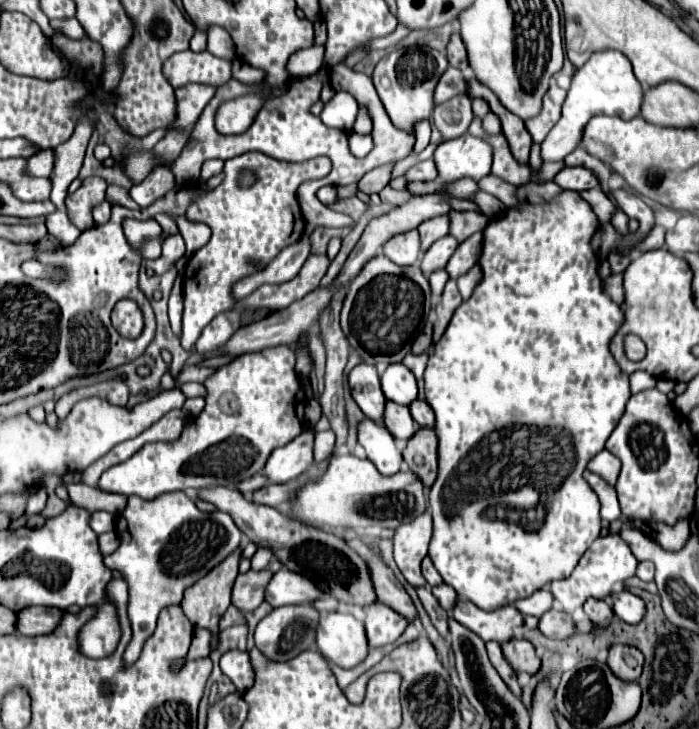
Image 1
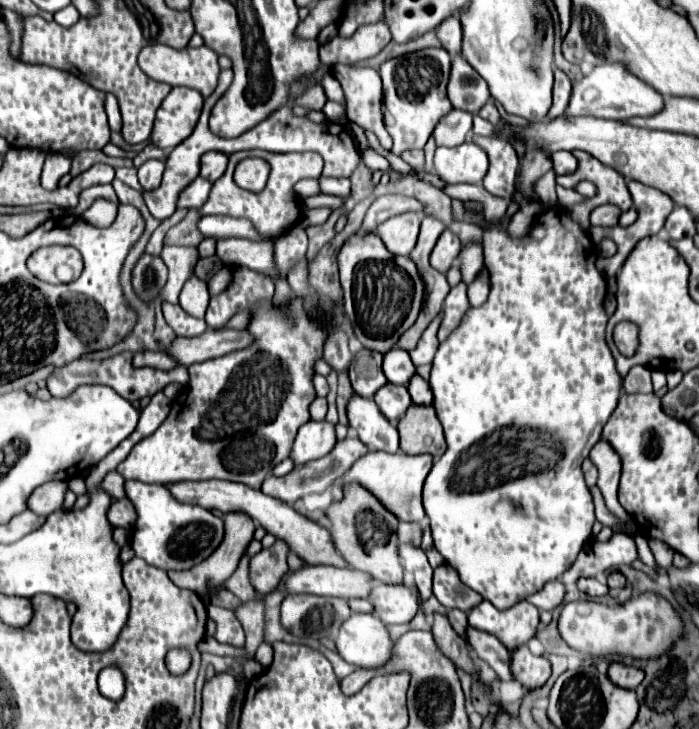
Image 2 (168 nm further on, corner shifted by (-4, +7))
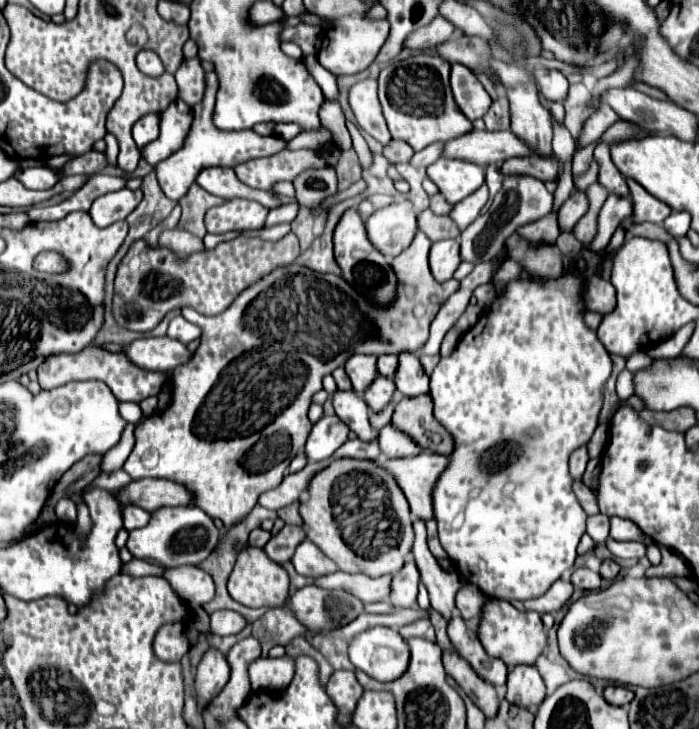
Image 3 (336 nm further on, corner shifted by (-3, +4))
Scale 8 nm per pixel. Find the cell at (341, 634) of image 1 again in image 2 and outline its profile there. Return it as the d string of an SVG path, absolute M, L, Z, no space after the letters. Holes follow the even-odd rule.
M352 614L336 634L336 650L348 664L374 668L390 658L392 640L374 614Z

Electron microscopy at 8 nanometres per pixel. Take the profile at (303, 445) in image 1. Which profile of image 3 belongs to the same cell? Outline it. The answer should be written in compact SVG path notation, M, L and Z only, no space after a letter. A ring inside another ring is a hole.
M337 415L321 417L313 425L313 431L305 445L305 453L309 461L323 461L329 459L347 439L349 439L349 429Z

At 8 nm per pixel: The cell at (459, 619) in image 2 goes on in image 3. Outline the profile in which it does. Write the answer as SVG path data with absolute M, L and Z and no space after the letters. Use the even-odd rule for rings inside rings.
M415 519L415 543L413 543L413 555L417 561L417 567L421 571L421 581L429 591L431 607L441 613L445 619L451 619L455 613L455 595L463 587L465 579L459 573L447 573L439 567L437 559L431 555L427 547L427 531L425 521Z

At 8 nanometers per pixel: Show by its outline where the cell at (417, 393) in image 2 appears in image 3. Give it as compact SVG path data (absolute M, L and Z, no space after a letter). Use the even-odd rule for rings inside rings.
M403 351L403 355L399 355L399 367L393 381L395 387L407 397L429 393L429 375L423 371L423 365L415 353Z

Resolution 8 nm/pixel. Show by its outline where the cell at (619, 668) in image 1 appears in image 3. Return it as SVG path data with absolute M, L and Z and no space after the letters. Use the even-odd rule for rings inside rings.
M609 685L605 689L605 699L607 703L611 705L617 705L617 707L625 707L631 703L633 699L633 693L627 689L627 687L619 687L619 685Z

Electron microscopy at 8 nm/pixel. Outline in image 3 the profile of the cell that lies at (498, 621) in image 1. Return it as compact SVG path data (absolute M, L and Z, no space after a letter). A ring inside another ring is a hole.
M491 599L485 603L477 627L477 637L487 655L501 659L507 667L535 665L537 657L547 647L547 633L543 631L541 617L535 611L517 611L509 601L499 599Z

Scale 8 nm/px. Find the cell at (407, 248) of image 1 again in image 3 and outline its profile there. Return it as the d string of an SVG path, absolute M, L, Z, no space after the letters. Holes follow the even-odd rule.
M397 199L391 205L375 211L365 221L365 231L385 257L395 257L407 249L417 233L417 213L407 199Z

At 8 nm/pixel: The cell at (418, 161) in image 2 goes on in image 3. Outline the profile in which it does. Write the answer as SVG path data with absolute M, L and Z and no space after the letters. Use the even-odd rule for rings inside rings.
M391 139L385 147L383 147L383 157L387 159L387 161L391 161L391 163L407 163L409 159L411 159L411 155L413 155L413 149L407 145L407 143L403 143L403 141L397 141L397 139Z

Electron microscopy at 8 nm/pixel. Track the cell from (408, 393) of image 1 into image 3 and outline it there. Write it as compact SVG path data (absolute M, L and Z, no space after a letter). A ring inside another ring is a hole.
M381 355L377 359L377 371L389 379L393 379L395 375L395 369L397 369L397 357L395 355Z

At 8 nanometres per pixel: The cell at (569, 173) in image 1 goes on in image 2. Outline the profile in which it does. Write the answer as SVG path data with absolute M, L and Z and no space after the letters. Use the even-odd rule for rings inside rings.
M554 152L552 162L554 162L556 174L572 174L578 168L578 162L570 152Z

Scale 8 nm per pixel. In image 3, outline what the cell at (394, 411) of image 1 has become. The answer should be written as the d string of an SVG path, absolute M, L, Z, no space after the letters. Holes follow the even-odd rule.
M383 375L375 377L375 383L371 383L371 387L367 387L365 391L365 401L371 407L371 411L381 411L393 397L395 391L395 383L393 379L387 379Z

